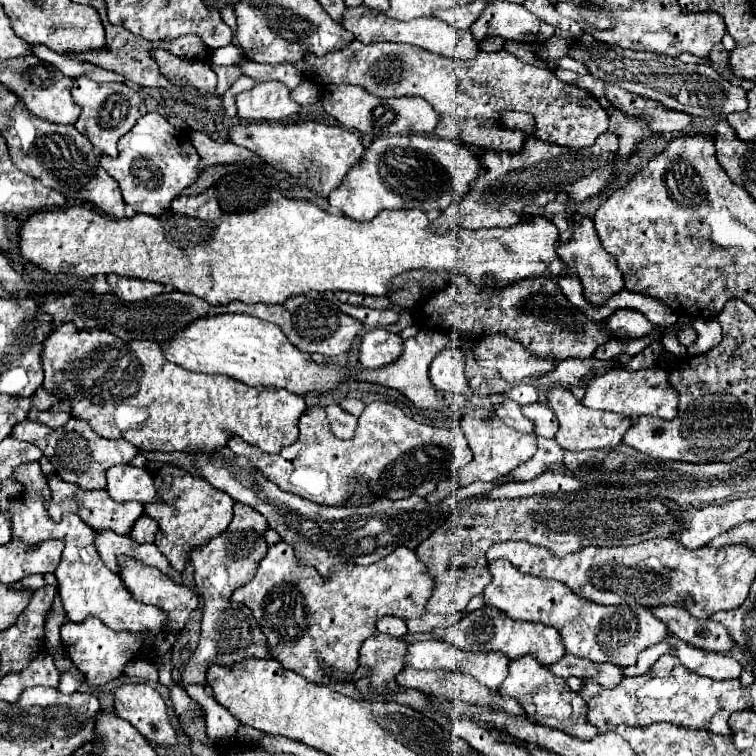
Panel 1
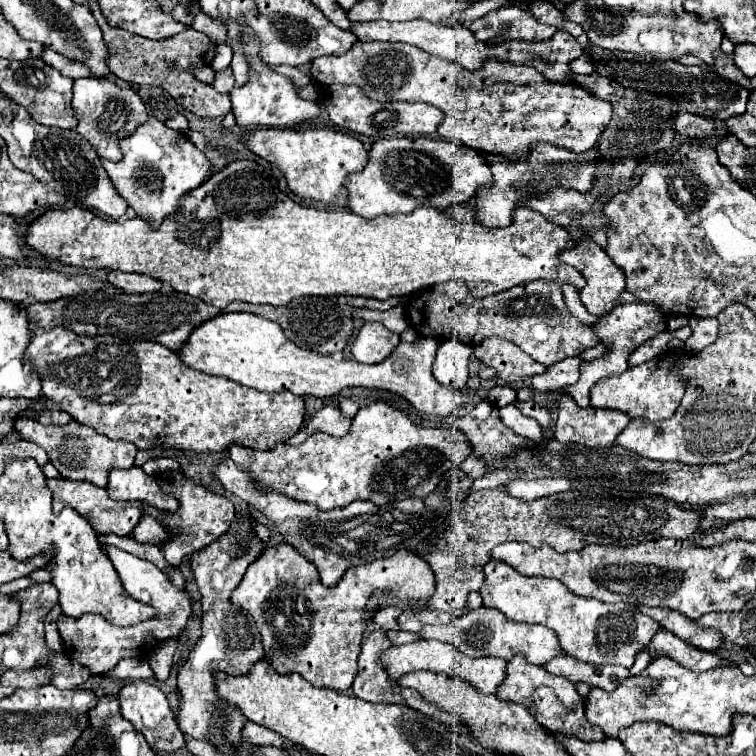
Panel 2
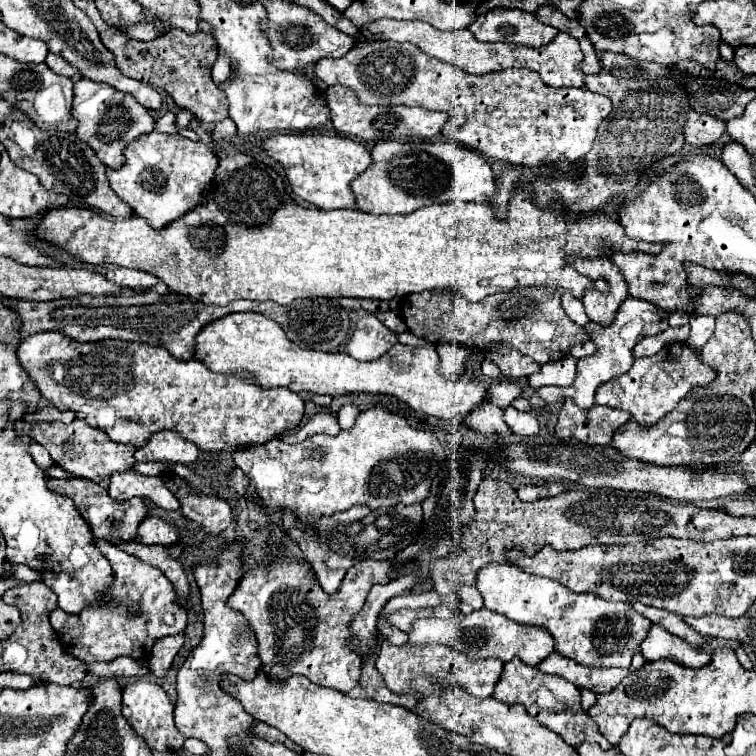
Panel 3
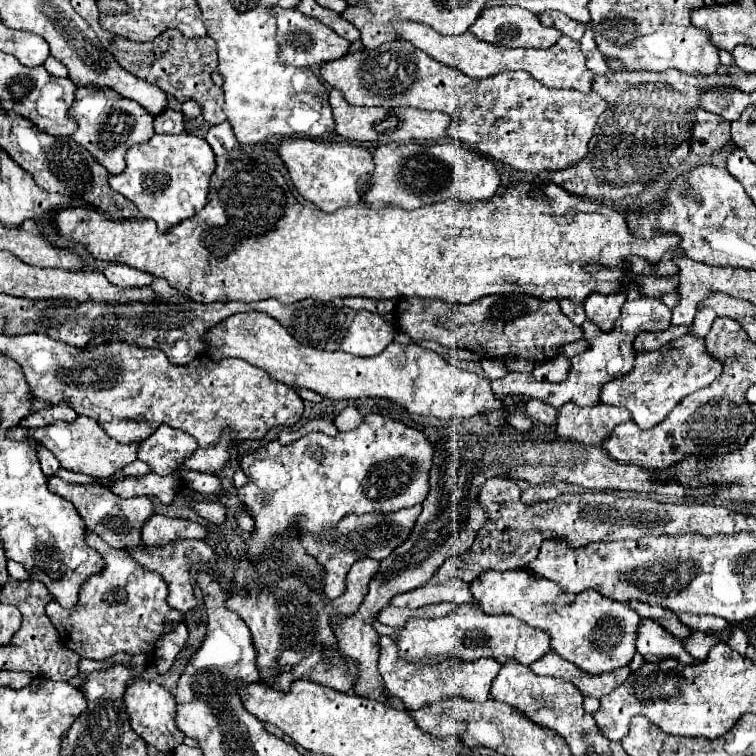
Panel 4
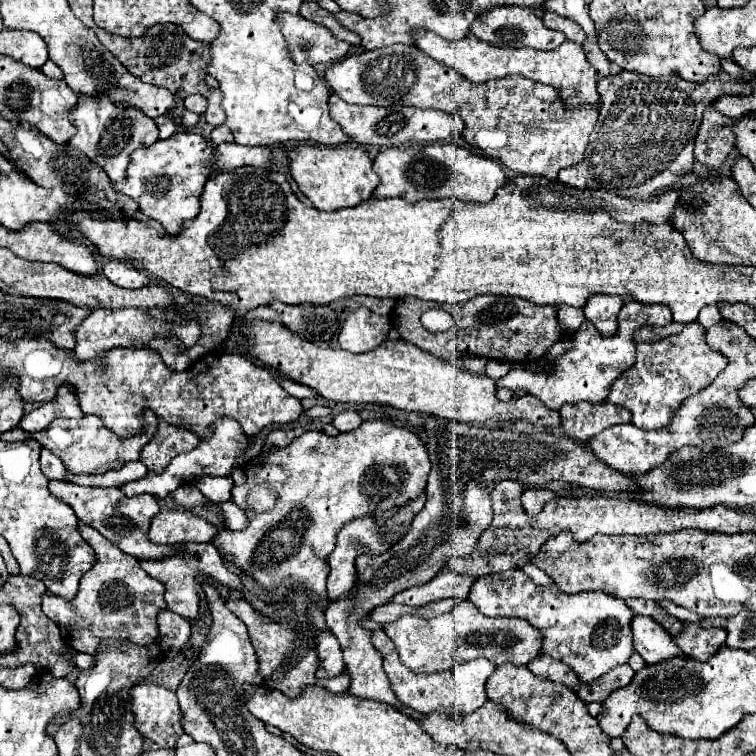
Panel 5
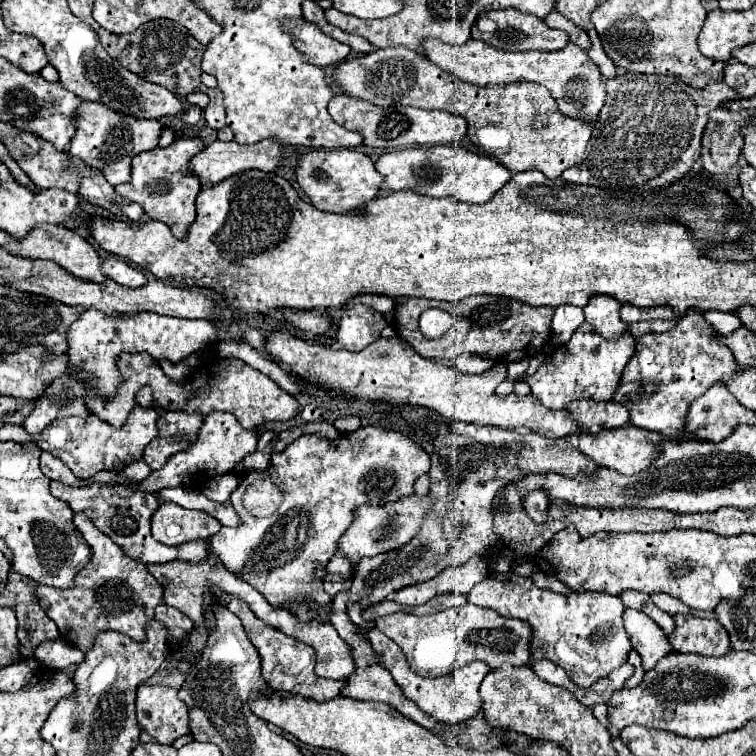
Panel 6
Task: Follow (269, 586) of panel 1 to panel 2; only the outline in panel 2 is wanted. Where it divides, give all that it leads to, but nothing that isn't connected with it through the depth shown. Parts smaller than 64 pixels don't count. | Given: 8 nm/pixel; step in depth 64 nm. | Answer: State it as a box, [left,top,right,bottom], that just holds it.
[232,544,434,690]

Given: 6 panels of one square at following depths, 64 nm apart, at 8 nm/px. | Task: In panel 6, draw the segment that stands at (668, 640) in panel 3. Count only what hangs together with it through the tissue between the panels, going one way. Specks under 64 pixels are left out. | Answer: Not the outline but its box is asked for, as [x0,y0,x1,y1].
[624,608,676,670]

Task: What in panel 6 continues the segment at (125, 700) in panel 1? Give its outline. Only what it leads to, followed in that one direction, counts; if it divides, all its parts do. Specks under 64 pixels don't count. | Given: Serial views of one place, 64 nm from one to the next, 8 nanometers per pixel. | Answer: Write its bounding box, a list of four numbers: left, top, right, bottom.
[136,684,190,744]

